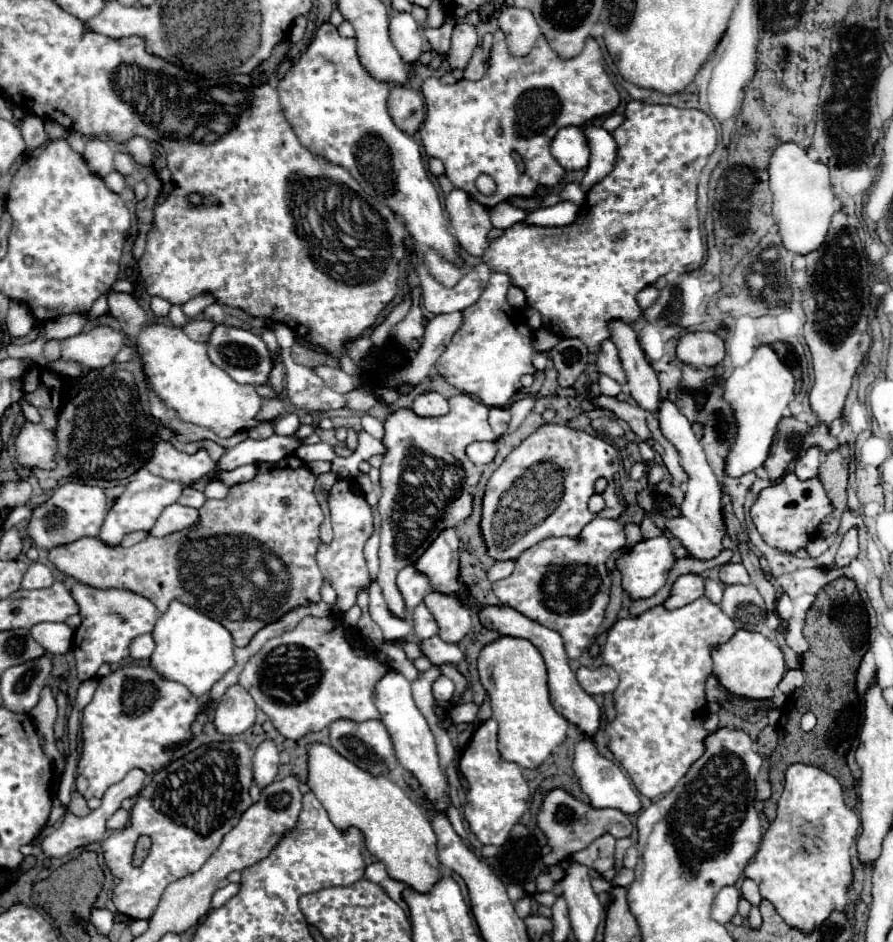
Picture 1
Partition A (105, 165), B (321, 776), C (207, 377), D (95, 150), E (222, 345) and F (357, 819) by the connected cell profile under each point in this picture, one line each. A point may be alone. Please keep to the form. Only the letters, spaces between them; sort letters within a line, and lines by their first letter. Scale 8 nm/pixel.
A D
B F
C
E

